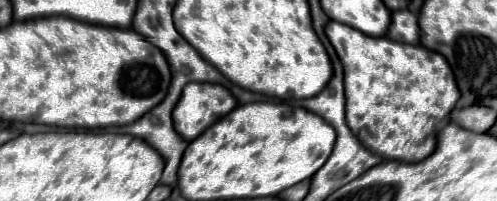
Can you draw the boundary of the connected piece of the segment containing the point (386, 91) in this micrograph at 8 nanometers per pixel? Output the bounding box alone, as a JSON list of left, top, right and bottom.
[325,20,461,162]

